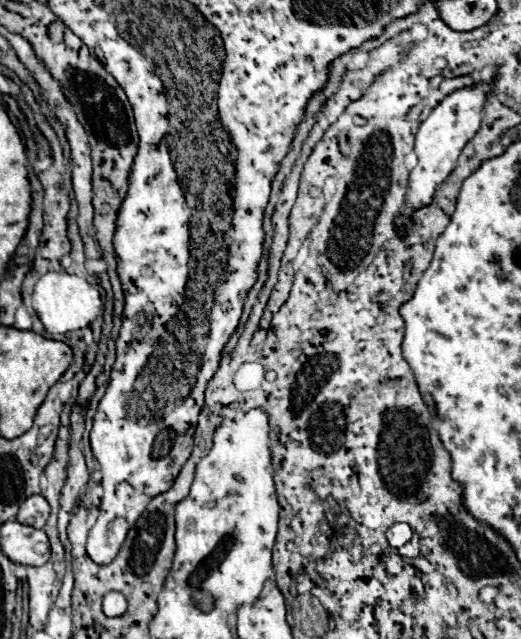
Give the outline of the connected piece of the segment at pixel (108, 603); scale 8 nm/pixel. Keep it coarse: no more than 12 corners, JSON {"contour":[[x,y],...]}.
{"contour":[[120,592],[106,594],[102,610],[106,616],[122,616],[128,608]]}

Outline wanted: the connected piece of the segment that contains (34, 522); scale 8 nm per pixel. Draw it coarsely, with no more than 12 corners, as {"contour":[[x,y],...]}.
{"contour":[[36,494],[22,502],[20,524],[44,528],[50,506]]}

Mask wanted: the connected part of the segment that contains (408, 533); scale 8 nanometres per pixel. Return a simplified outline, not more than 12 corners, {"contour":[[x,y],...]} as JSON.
{"contour":[[392,524],[386,530],[390,546],[404,546],[412,536],[408,524]]}

